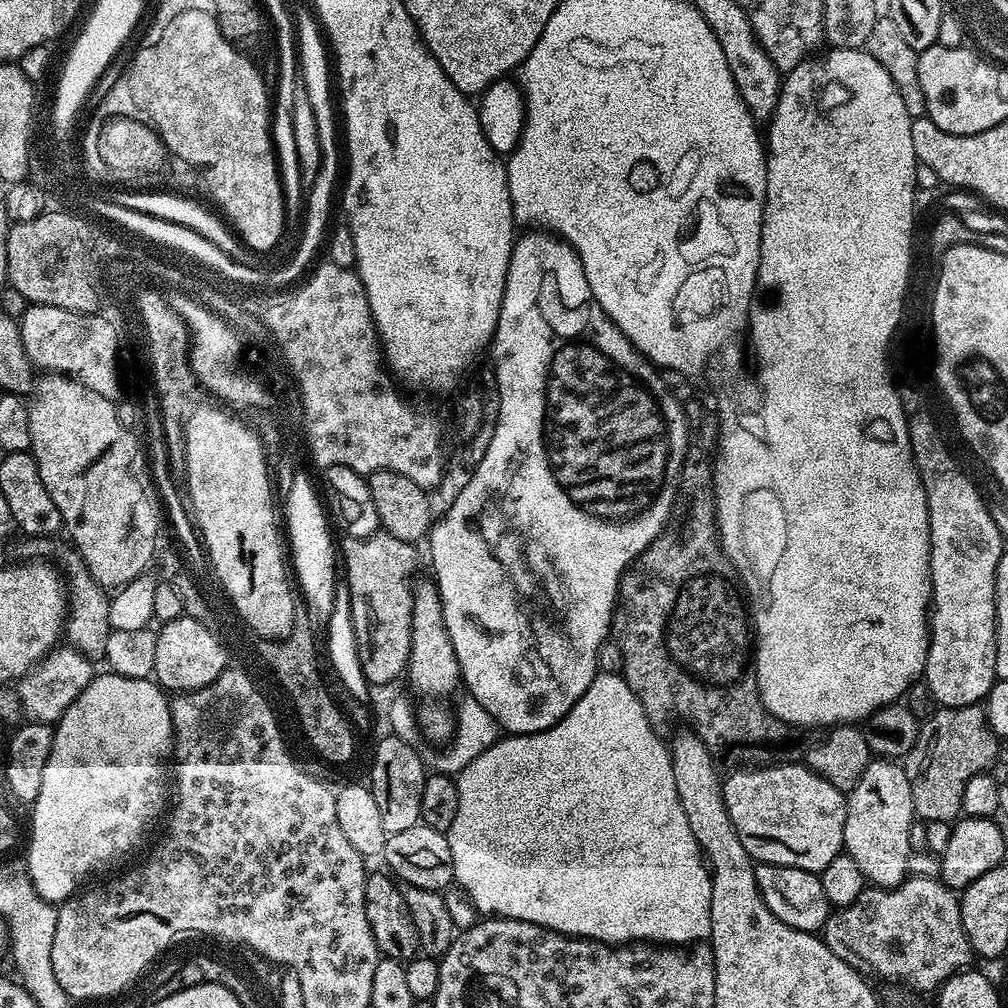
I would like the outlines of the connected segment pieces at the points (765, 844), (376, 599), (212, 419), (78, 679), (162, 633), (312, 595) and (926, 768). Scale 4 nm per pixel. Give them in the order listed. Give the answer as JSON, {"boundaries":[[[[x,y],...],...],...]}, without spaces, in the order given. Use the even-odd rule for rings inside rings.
{"boundaries":[[[[803,763],[760,766],[755,770],[736,770],[723,781],[724,801],[730,814],[730,822],[753,861],[761,864],[794,866],[807,872],[819,873],[844,846],[844,827],[848,802],[845,793],[838,791],[826,778],[812,772]]],[[[377,530],[368,537],[345,535],[342,572],[350,592],[350,610],[357,640],[357,656],[364,656],[362,674],[368,684],[388,684],[405,675],[412,645],[412,571],[416,568],[416,544],[402,542]]],[[[201,407],[189,416],[184,425],[184,449],[188,470],[187,503],[194,517],[195,527],[202,537],[207,559],[220,575],[219,587],[223,589],[237,616],[260,636],[269,640],[282,640],[292,633],[294,622],[293,585],[290,572],[284,569],[286,548],[280,545],[282,532],[276,529],[276,512],[268,476],[268,461],[264,459],[265,445],[235,415],[216,408]]],[[[70,646],[54,648],[40,661],[33,664],[16,686],[21,713],[29,723],[57,723],[66,709],[76,700],[94,675],[91,659],[84,657]]],[[[179,616],[174,622],[160,624],[156,632],[153,673],[161,688],[172,694],[192,692],[195,688],[204,688],[214,678],[224,673],[230,664],[228,649],[220,645],[220,640],[210,634],[205,626],[194,616]]],[[[304,470],[297,471],[294,482],[290,486],[290,494],[286,501],[286,509],[287,508],[288,532],[286,528],[286,536],[287,539],[288,536],[292,539],[292,548],[290,544],[290,560],[291,563],[292,560],[296,563],[296,572],[294,568],[294,580],[298,585],[299,595],[303,596],[306,606],[308,607],[312,635],[317,638],[324,638],[327,634],[327,626],[330,622],[331,612],[334,610],[335,586],[338,581],[338,556],[337,553],[336,556],[332,553],[332,536],[328,533],[328,524],[330,526],[330,520],[326,515],[325,505],[322,503],[319,495],[316,497],[316,492],[312,489],[312,484],[308,481],[308,476],[304,473]]],[[[971,704],[961,708],[937,707],[936,711],[923,721],[914,746],[903,757],[902,767],[910,782],[912,811],[921,821],[952,822],[961,815],[962,790],[970,778],[987,773],[1000,755],[1000,740],[988,725],[988,713],[980,704]]]]}

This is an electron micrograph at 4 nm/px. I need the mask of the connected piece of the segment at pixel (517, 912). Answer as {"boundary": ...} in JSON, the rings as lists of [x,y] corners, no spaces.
{"boundary":[[[600,672],[590,682],[586,694],[582,694],[582,698],[578,698],[574,707],[554,726],[541,732],[505,735],[458,773],[455,777],[458,814],[454,817],[454,826],[450,826],[446,835],[450,858],[454,862],[455,883],[477,913],[543,924],[545,928],[553,928],[566,936],[583,936],[610,945],[617,942],[659,942],[664,946],[684,946],[689,942],[704,942],[711,937],[712,878],[694,833],[690,830],[690,822],[686,822],[686,810],[682,810],[682,802],[676,802],[676,808],[620,808],[620,800],[632,800],[632,796],[624,796],[624,784],[620,784],[620,776],[674,776],[669,745],[660,741],[651,723],[653,721],[647,710],[636,692],[630,690],[623,675]]]}

